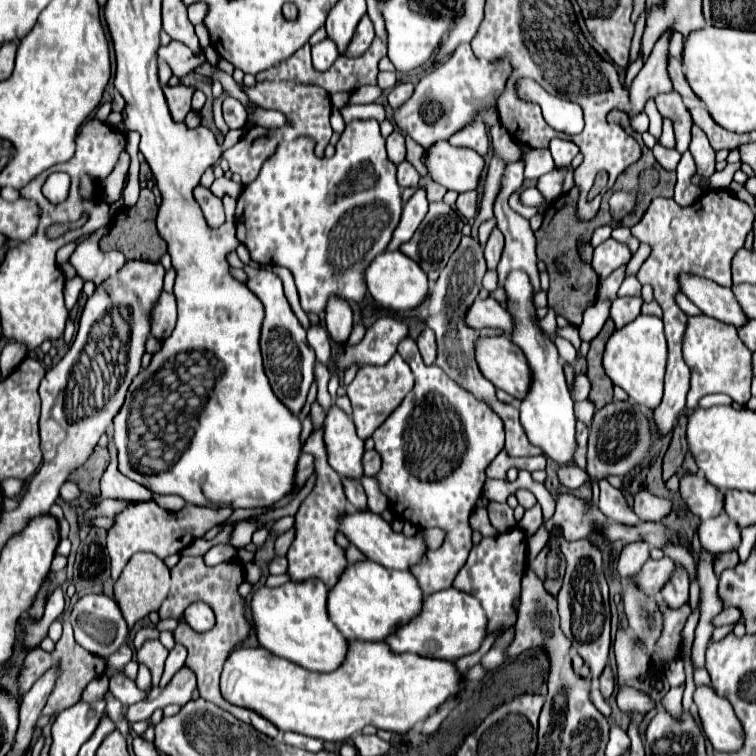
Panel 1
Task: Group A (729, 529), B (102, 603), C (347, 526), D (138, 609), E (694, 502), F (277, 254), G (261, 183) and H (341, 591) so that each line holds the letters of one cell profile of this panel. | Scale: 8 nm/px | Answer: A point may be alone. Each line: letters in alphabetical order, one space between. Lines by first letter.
A
B
C
D
E
F G
H

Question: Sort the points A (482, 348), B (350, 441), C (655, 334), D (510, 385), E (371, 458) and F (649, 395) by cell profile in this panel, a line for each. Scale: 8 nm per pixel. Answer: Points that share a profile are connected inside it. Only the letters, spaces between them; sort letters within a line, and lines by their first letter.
A D
B
C F
E

